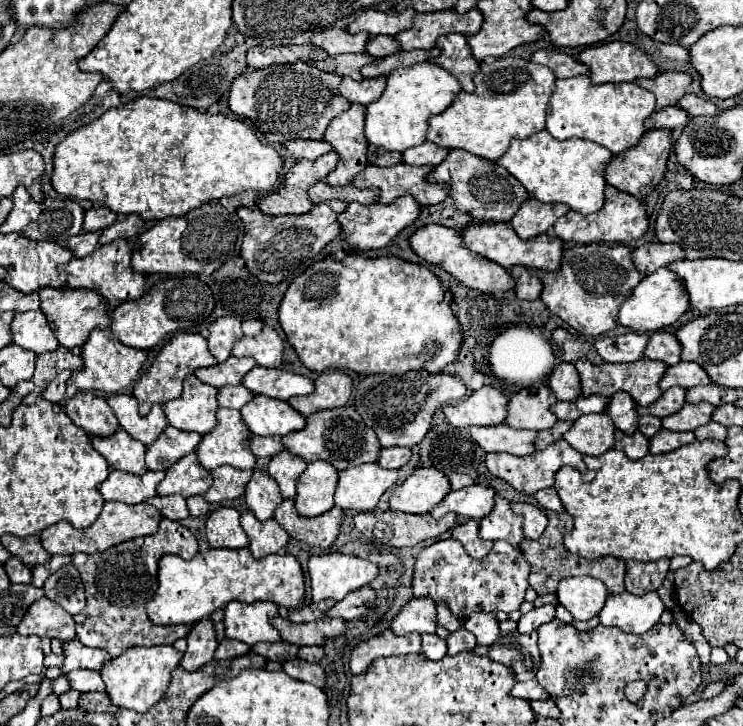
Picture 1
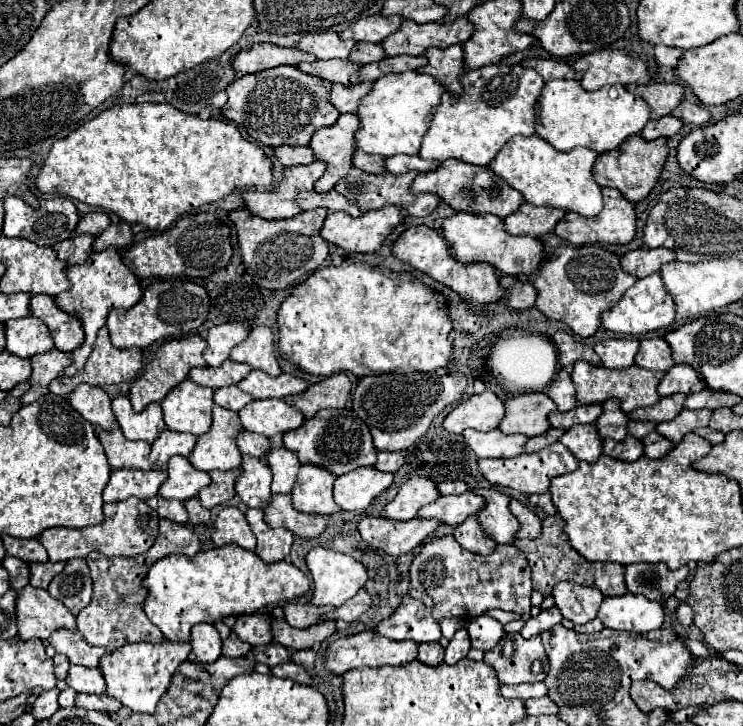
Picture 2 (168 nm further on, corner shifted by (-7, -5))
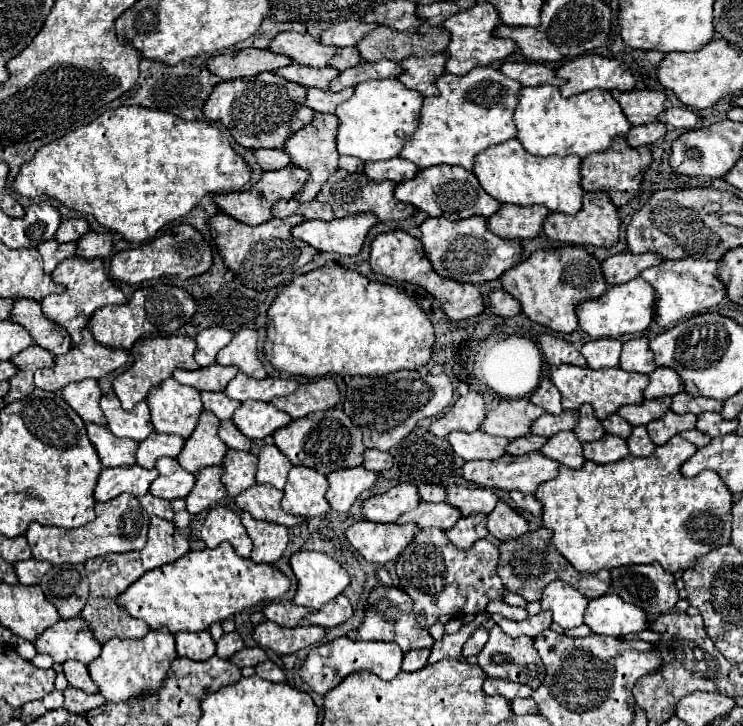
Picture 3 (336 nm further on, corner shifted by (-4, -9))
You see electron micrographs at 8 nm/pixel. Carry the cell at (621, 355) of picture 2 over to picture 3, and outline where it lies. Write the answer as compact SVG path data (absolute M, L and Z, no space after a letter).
M600 338L584 344L580 352L586 358L590 368L612 368L612 366L618 366L622 342L612 338Z

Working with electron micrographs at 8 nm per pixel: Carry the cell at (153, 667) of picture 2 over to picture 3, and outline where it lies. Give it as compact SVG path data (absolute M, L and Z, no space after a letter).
M164 628L150 630L142 638L110 638L106 644L102 644L100 656L88 664L88 674L98 684L100 694L110 702L152 694L160 688L164 674L178 656L174 644L174 636Z

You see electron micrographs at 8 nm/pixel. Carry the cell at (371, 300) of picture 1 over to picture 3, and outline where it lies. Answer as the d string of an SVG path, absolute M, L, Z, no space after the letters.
M338 264L310 270L296 276L274 298L268 308L268 328L264 342L266 360L282 374L290 376L384 376L396 370L416 370L432 356L434 328L426 312L392 284L368 280L366 276Z

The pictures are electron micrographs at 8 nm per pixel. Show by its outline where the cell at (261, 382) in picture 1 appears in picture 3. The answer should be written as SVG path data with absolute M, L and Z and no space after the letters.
M238 374L232 382L228 382L224 394L232 400L244 402L244 400L262 400L270 402L276 396L288 396L298 388L298 382L292 378L264 378L256 380L246 374Z

